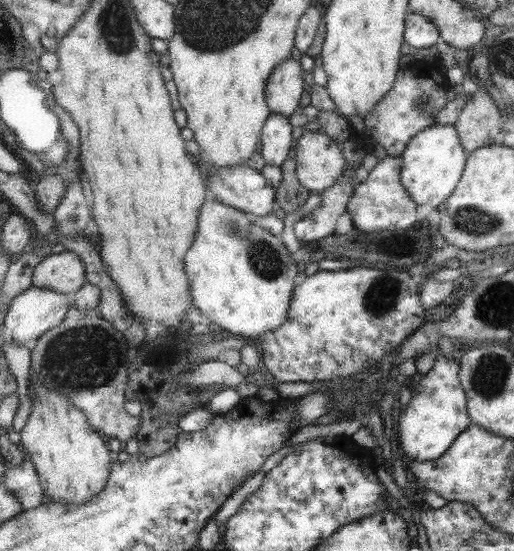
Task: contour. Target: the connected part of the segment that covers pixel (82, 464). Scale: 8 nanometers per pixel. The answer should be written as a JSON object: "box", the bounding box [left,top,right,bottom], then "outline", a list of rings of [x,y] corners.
{"box":[21,384,115,504],"outline":[[[39,384],[31,402],[33,410],[21,431],[21,443],[36,466],[46,501],[60,504],[90,502],[106,489],[115,454],[92,427],[84,411],[74,407],[69,396]]]}

